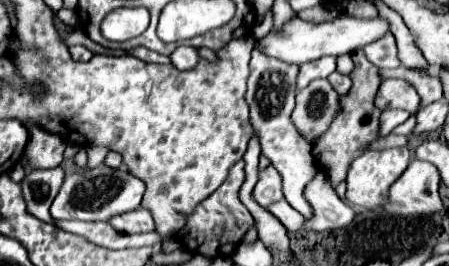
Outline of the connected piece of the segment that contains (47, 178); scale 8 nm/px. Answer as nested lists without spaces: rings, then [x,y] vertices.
[[[62,167],[26,173],[26,179],[22,181],[22,191],[28,203],[28,213],[38,217],[40,221],[52,223],[52,215],[48,213],[48,209],[52,205],[52,199],[58,195],[62,183],[64,183]]]

